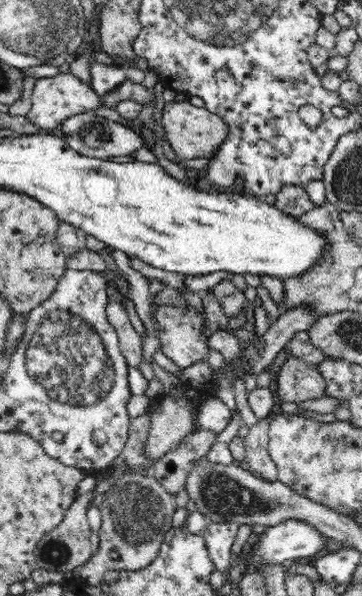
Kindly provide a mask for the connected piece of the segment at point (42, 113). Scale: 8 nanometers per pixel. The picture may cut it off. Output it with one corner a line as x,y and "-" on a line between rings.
71,72
57,74
53,77
38,79
32,92
32,108
26,114
31,124
39,126
40,129
55,129
72,115
91,112
91,109
101,107
101,98
83,83
83,79
75,77

